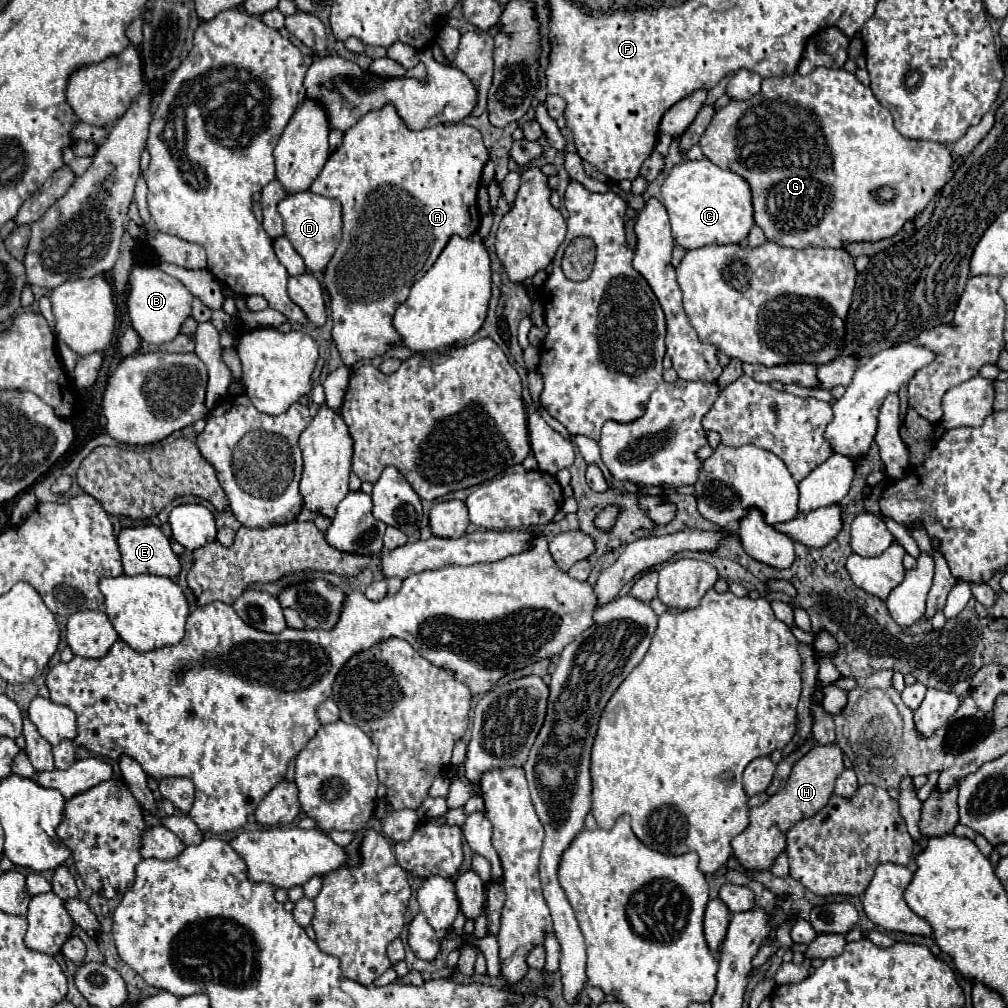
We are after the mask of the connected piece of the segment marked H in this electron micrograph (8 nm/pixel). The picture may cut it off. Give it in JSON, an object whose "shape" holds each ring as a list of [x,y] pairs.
{"shape":[[[814,745],[794,767],[782,791],[772,795],[764,805],[750,809],[750,825],[732,841],[734,859],[748,871],[768,871],[776,857],[786,851],[788,829],[798,821],[816,815],[834,793],[834,781],[842,773],[842,751],[834,745]]]}

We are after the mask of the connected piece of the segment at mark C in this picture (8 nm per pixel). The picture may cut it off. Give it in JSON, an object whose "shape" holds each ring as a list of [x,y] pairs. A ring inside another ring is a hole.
{"shape":[[[708,159],[682,161],[676,165],[662,185],[662,203],[670,215],[672,235],[684,249],[742,243],[754,225],[750,183]]]}

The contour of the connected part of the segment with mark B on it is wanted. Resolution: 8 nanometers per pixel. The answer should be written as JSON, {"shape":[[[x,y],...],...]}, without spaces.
{"shape":[[[136,267],[128,275],[130,295],[128,295],[128,313],[132,327],[138,331],[140,339],[150,345],[164,345],[176,339],[184,319],[192,315],[192,293],[178,279],[156,267]]]}

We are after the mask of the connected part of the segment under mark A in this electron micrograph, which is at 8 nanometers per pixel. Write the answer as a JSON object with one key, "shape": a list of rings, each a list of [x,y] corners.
{"shape":[[[384,105],[378,111],[366,113],[344,133],[342,147],[328,157],[310,191],[334,197],[342,203],[342,241],[326,267],[324,285],[330,293],[334,321],[332,339],[346,367],[352,367],[360,359],[380,357],[402,343],[392,325],[392,317],[406,301],[414,281],[434,265],[452,235],[470,237],[480,227],[482,217],[476,195],[486,161],[488,149],[484,147],[478,129],[462,123],[440,123],[422,131],[412,131],[406,127],[394,105]]]}

